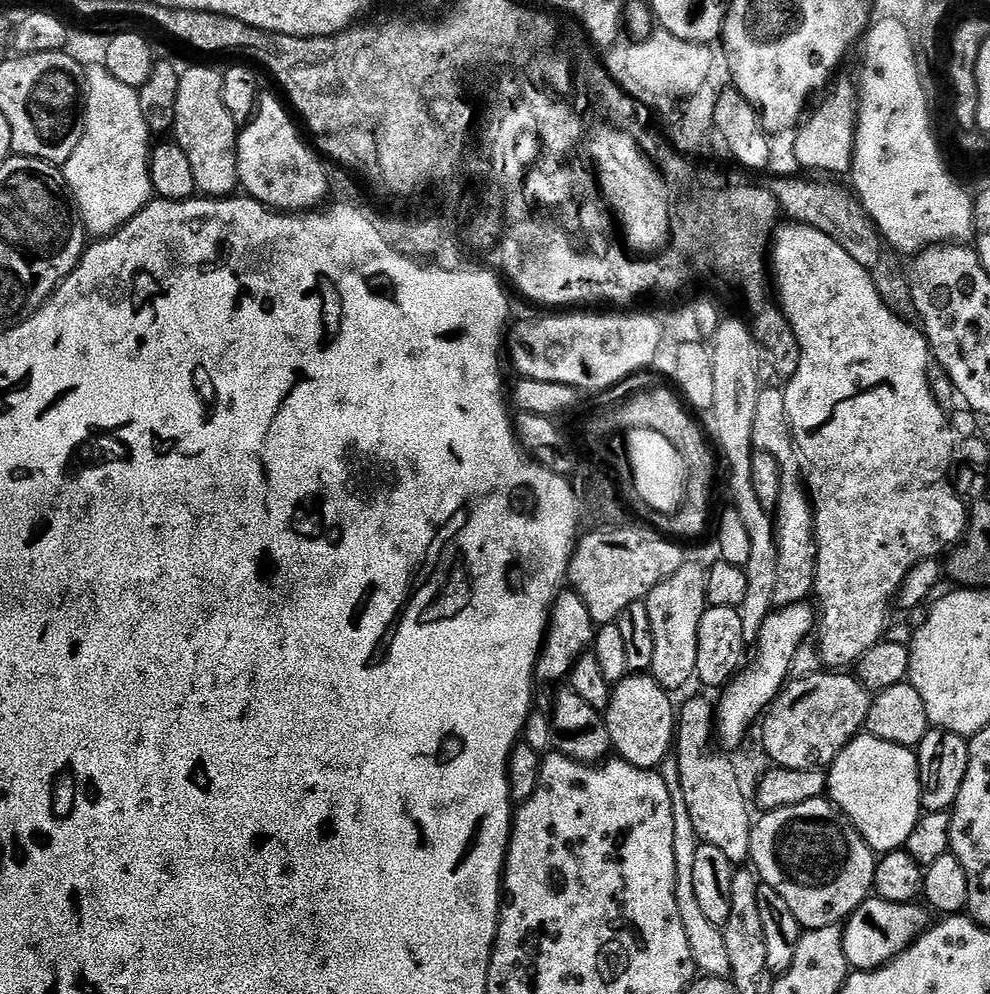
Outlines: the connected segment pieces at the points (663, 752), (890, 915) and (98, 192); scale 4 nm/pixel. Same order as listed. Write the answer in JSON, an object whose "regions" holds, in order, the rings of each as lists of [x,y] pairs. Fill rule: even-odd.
{"regions":[[[[629,674],[613,687],[606,719],[612,747],[619,759],[649,770],[659,769],[667,756],[669,759],[678,727],[678,708],[671,699],[665,688],[648,674]]],[[[869,898],[860,904],[858,910],[852,913],[843,925],[844,953],[849,969],[873,972],[874,969],[903,954],[930,924],[929,913],[923,907],[920,909],[918,905],[916,902],[895,904],[879,898]]],[[[89,67],[87,74],[80,141],[62,166],[62,176],[64,172],[67,195],[85,233],[103,238],[130,222],[153,199],[148,169],[150,133],[142,118],[137,89],[118,82],[105,67]]]]}

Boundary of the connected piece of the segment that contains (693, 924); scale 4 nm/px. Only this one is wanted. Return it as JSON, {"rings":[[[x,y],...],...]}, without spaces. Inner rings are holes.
{"rings":[[[679,771],[667,773],[666,790],[670,790],[670,806],[674,810],[674,862],[676,863],[676,897],[678,910],[682,914],[682,926],[690,942],[692,961],[697,969],[708,978],[730,977],[730,957],[726,954],[726,942],[721,929],[709,922],[706,914],[698,907],[698,897],[694,895],[694,854],[698,847],[694,822],[690,822],[690,809],[686,807],[686,794],[682,794]]]}

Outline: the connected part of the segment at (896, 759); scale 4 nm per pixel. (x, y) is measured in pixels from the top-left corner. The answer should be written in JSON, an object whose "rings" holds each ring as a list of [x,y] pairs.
{"rings":[[[861,734],[837,754],[827,773],[827,795],[860,831],[860,837],[871,846],[873,852],[895,852],[907,845],[922,815],[920,762],[913,749]]]}

